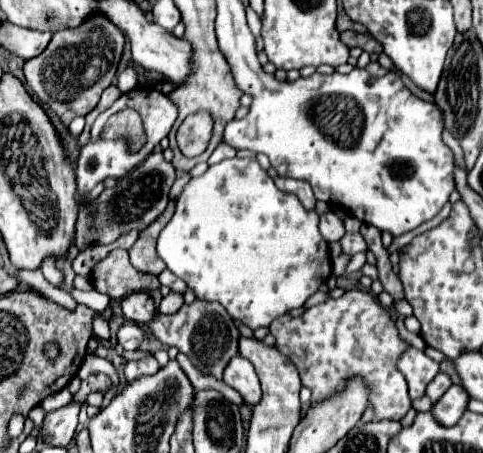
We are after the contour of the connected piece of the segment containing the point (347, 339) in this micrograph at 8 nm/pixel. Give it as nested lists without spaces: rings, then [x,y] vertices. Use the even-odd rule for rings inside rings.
[[[361,288],[347,290],[341,298],[327,298],[297,318],[279,316],[269,330],[277,340],[275,346],[297,366],[303,386],[313,392],[311,402],[321,402],[329,394],[343,392],[347,380],[359,376],[369,390],[369,406],[375,410],[375,422],[401,420],[409,412],[407,382],[397,370],[397,360],[407,344],[399,338],[391,316],[369,292]]]

